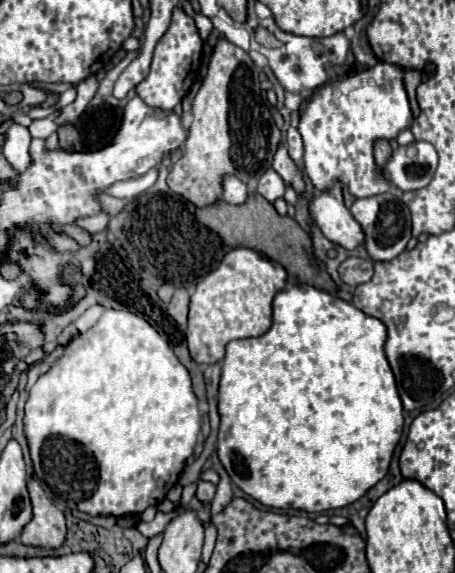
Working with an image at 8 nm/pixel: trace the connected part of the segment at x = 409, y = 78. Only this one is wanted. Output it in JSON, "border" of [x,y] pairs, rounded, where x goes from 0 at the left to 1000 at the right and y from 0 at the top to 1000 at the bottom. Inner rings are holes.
{"border":[[[892,122],[888,129],[888,147],[892,147],[892,161],[901,171],[901,185],[905,185],[905,199],[919,202],[923,199],[923,187],[914,178],[914,154],[925,145],[925,126],[919,122]]]}

